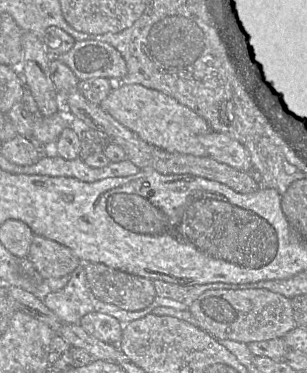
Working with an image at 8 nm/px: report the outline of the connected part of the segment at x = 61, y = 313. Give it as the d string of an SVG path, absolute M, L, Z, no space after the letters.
M80 263L80 265L78 265L77 268L70 274L69 282L63 289L57 292L47 293L43 297L42 301L45 304L45 306L48 309L50 309L58 318L69 324L79 324L80 319L84 315L91 312L100 312L110 315L116 318L122 325L125 325L133 320L140 319L146 316L147 314L152 313L153 309L156 309L160 306L174 308L180 311L188 310L188 307L179 301L175 301L170 298L160 297L157 295L148 307L139 311L126 311L114 305L106 304L95 298L92 292L90 291L82 263Z

